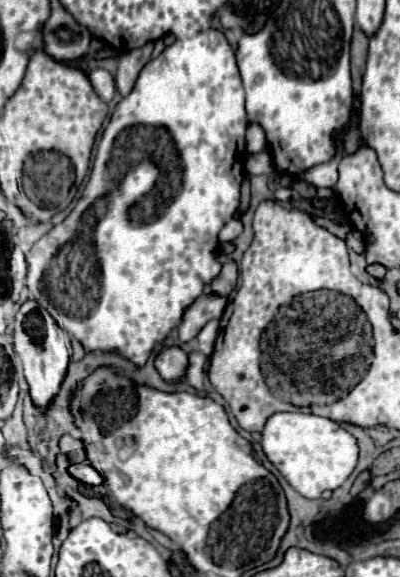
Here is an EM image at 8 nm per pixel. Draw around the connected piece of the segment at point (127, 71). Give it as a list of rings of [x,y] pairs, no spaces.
[[[149,42],[141,48],[129,50],[127,54],[123,54],[119,58],[119,68],[117,68],[117,74],[115,74],[115,86],[117,86],[121,96],[127,96],[131,92],[135,78],[139,76],[139,70],[149,62],[151,50],[153,50],[153,44]]]

